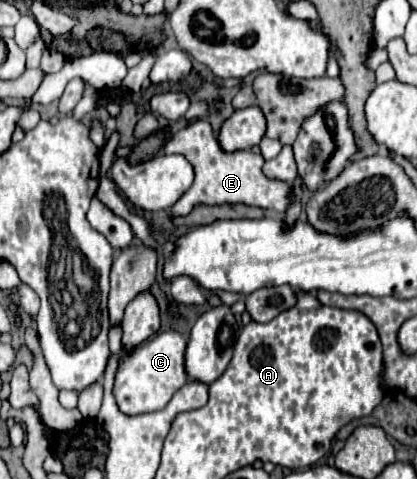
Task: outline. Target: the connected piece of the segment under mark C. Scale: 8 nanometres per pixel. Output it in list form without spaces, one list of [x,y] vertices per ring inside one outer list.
[[[163,332],[153,340],[147,340],[131,354],[121,356],[119,370],[115,376],[115,400],[121,412],[125,414],[141,414],[141,412],[155,412],[165,408],[173,394],[189,382],[189,374],[185,370],[185,348],[187,338],[179,332]]]

